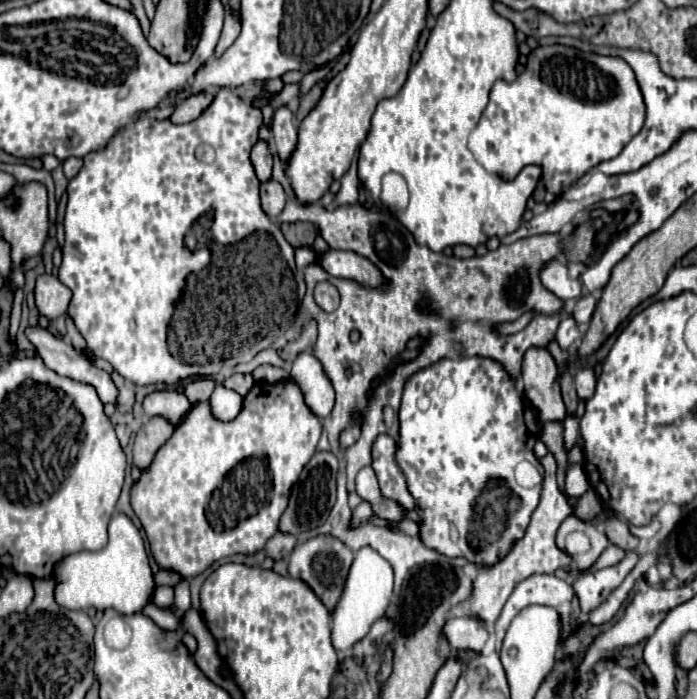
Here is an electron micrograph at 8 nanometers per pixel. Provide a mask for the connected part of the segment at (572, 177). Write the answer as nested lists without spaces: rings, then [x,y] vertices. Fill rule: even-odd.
[[[553,44],[553,46],[537,46],[529,56],[527,56],[527,64],[525,64],[525,70],[513,80],[513,82],[495,82],[493,88],[491,88],[491,94],[489,94],[489,104],[479,120],[479,124],[475,126],[475,130],[471,132],[469,136],[469,150],[473,152],[473,156],[477,158],[477,162],[481,162],[481,166],[485,166],[485,170],[489,170],[491,174],[497,174],[501,176],[503,180],[513,180],[525,166],[529,164],[535,164],[541,168],[541,180],[547,188],[547,192],[551,194],[561,194],[563,190],[567,190],[573,182],[577,182],[585,172],[589,172],[591,168],[595,168],[597,164],[605,162],[605,160],[611,160],[615,158],[623,148],[625,144],[641,130],[643,126],[643,120],[645,120],[645,102],[643,102],[643,94],[637,86],[637,80],[635,80],[635,74],[631,70],[631,66],[623,60],[623,58],[617,58],[617,56],[601,56],[601,54],[595,54],[595,52],[583,52],[579,48],[571,48],[571,46],[561,46],[561,44]]]

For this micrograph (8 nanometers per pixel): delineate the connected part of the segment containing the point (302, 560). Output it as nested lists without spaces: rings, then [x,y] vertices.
[[[315,536],[303,544],[297,544],[291,558],[289,558],[289,576],[305,582],[317,598],[327,606],[329,612],[335,610],[341,590],[345,586],[345,578],[349,574],[349,566],[353,562],[353,552],[333,536]]]

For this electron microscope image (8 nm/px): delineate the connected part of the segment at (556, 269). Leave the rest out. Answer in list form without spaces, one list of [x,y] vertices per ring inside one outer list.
[[[559,260],[549,262],[541,272],[541,282],[547,290],[557,294],[561,300],[579,298],[583,294],[583,286],[579,278],[571,278],[565,264],[559,264]]]

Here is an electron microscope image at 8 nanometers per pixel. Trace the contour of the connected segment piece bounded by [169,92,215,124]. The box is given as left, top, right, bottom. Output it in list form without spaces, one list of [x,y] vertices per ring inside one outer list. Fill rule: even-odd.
[[[199,92],[199,94],[193,94],[193,96],[189,96],[187,100],[183,100],[177,108],[175,108],[175,112],[173,112],[173,116],[169,118],[173,124],[185,124],[185,122],[191,122],[191,120],[195,120],[195,118],[199,118],[201,114],[203,114],[203,110],[213,102],[213,94],[211,92]]]

